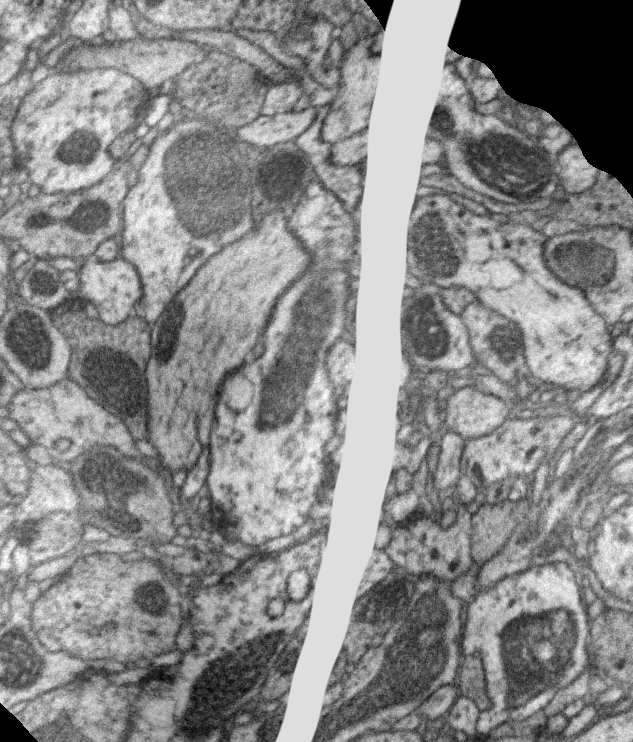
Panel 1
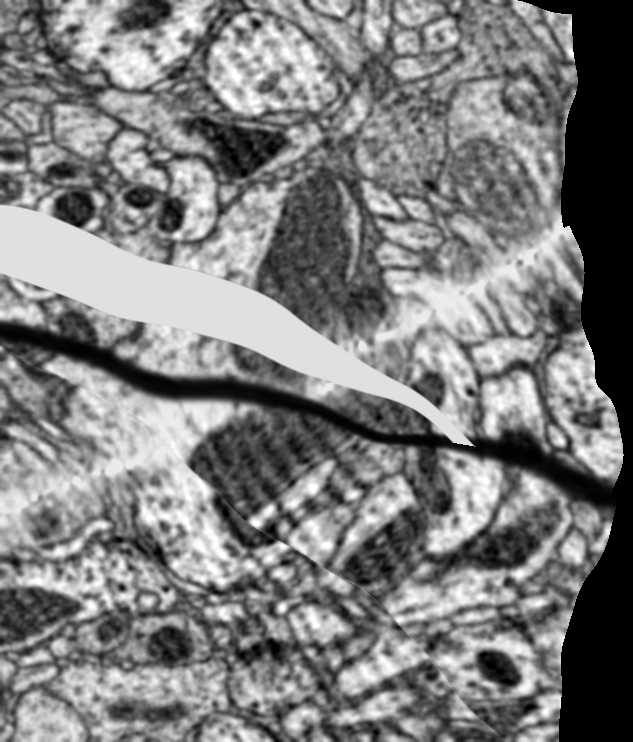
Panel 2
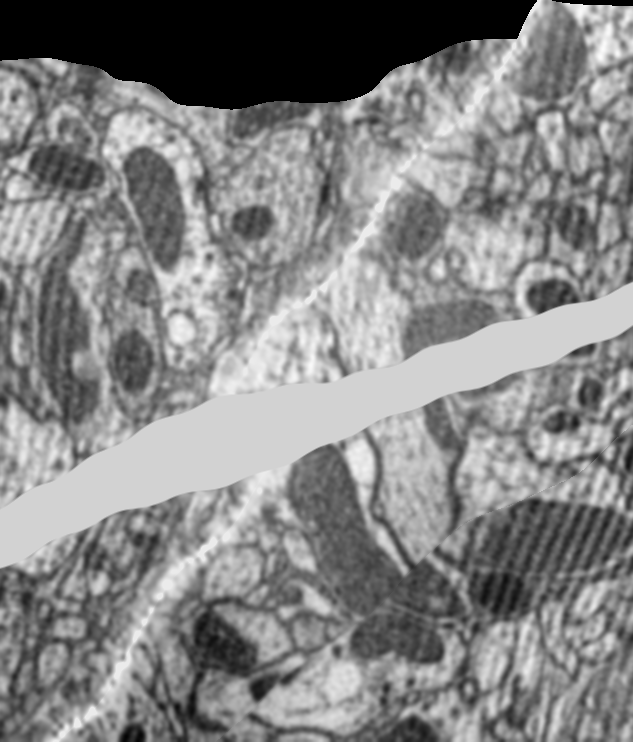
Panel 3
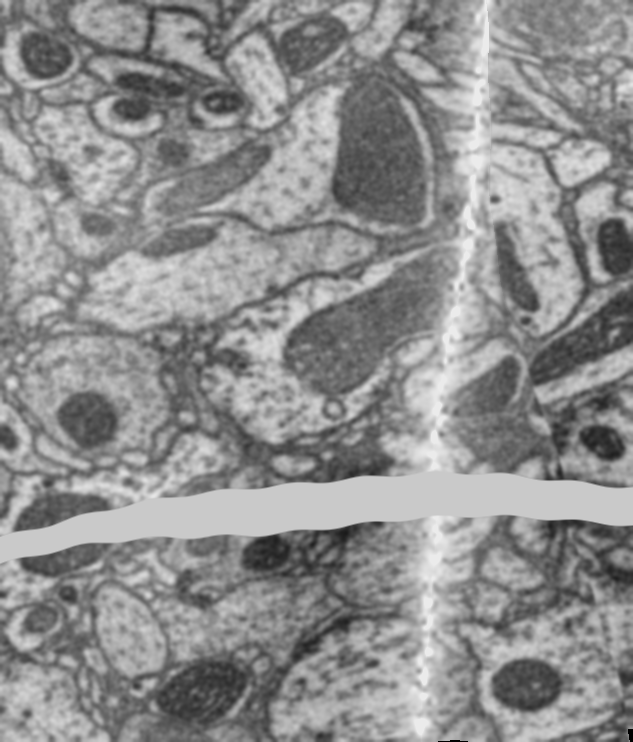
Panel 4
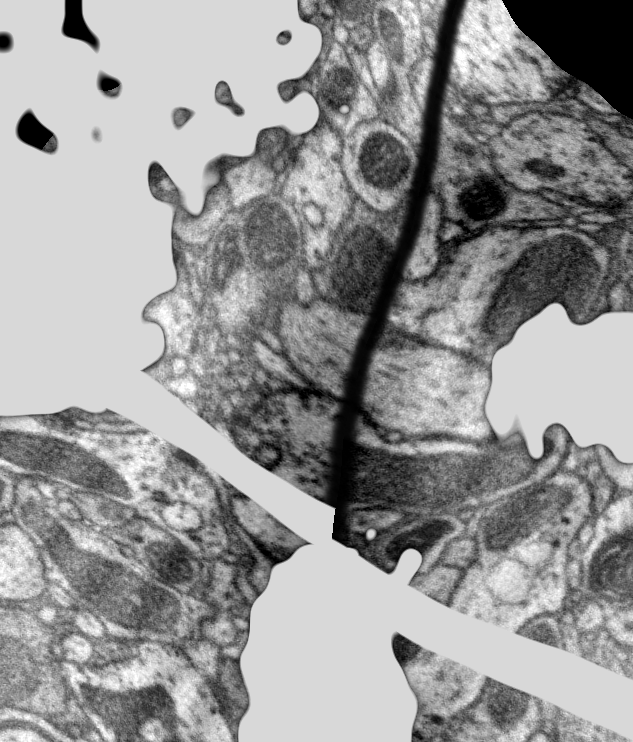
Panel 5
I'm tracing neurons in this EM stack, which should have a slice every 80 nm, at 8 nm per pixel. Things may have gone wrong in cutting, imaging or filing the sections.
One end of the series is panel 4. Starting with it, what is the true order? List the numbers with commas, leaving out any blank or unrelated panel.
4, 2, 3, 5, 1

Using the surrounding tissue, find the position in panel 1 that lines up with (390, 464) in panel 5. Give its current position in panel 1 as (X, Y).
(282, 349)

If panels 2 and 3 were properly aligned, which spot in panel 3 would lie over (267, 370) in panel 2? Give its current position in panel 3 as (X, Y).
(490, 520)

